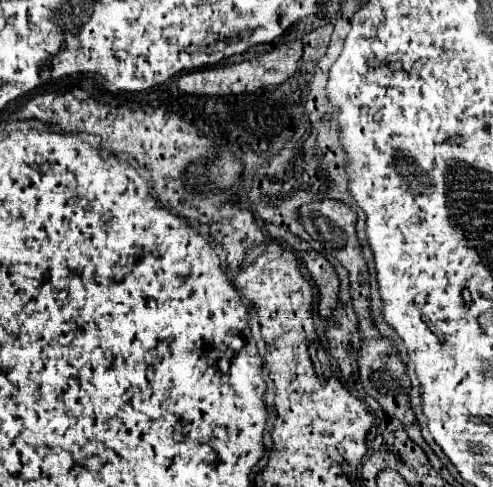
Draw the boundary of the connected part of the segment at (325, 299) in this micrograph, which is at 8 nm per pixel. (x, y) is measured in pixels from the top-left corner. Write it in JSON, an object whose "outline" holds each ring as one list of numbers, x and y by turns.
{"outline":[[306,252,306,270,318,288,318,314,328,318,338,300,338,276,334,268,316,252]]}

